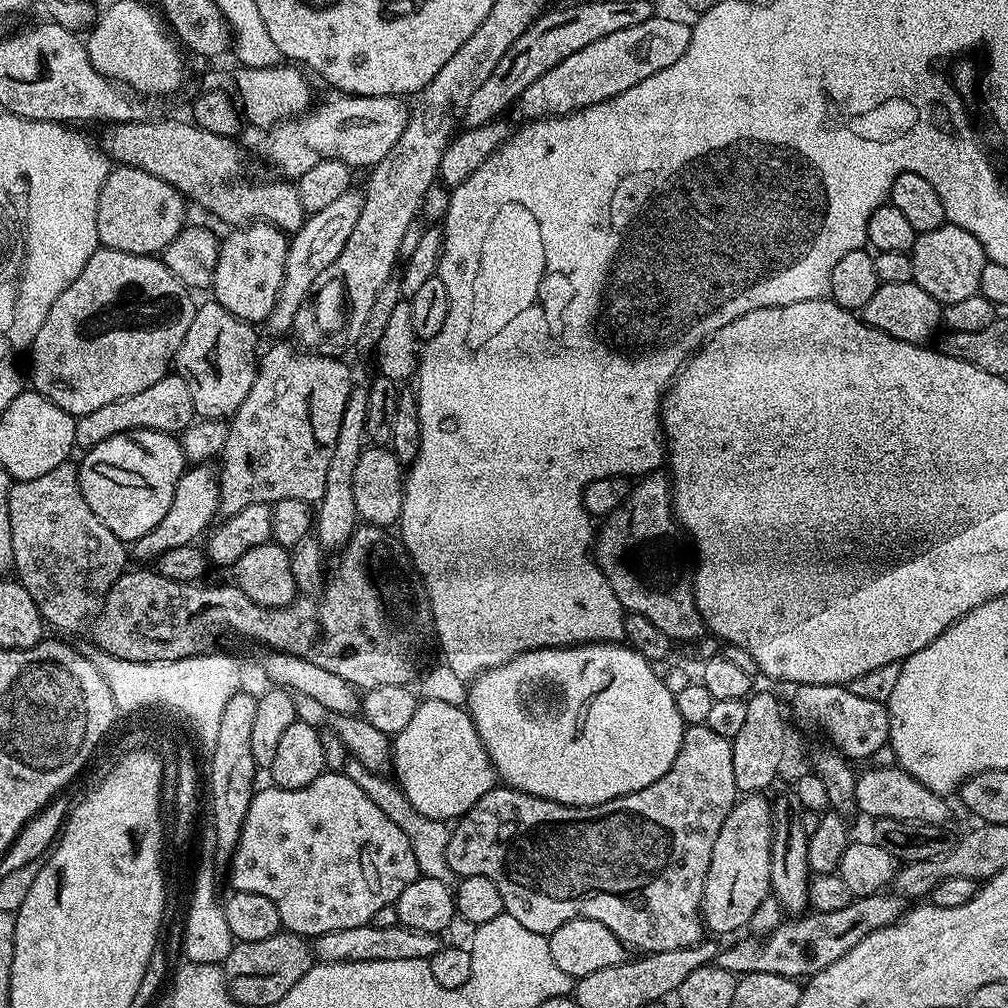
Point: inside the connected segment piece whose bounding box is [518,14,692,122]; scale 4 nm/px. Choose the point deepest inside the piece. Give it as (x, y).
(599, 72)

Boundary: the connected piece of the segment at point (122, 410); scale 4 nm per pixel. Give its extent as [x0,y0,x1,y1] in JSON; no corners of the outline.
[74,374,196,450]

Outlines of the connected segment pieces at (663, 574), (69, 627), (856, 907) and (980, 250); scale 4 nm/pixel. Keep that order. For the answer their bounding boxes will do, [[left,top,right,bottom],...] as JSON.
[[594,470,706,642],[9,462,130,632],[718,890,905,978],[910,223,986,306]]

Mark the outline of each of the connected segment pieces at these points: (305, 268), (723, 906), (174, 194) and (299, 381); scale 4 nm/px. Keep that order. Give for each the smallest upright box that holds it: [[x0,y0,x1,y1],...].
[[266,190,364,333],[702,794,772,932],[98,167,186,256],[218,342,354,517]]

